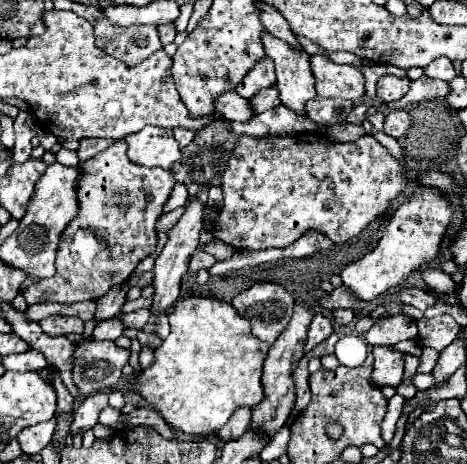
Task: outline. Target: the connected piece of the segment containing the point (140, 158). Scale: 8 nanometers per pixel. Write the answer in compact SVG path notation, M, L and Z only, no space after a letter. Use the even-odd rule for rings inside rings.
M146 126L144 130L130 134L128 142L128 158L134 164L148 168L170 168L176 160L180 160L180 146L172 136L172 130Z

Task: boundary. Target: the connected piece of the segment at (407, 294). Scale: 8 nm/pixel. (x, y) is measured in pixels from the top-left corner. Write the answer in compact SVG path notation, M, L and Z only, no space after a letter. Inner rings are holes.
M402 288L400 292L398 292L398 296L400 296L400 300L404 302L404 304L408 304L408 306L414 306L414 308L418 308L418 310L426 310L426 308L430 308L430 306L434 306L434 302L436 302L436 298L432 298L432 296L428 296L424 290L420 290L420 288Z

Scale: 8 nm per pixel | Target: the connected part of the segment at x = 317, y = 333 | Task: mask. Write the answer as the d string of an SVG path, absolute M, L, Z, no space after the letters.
M316 314L312 324L308 326L308 338L306 338L306 344L304 344L304 354L308 354L310 350L314 350L320 342L324 342L330 334L332 334L332 322L328 316L324 314Z

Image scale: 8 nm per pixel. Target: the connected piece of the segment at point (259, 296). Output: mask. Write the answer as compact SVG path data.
M258 282L246 292L240 292L232 306L252 326L252 334L272 344L292 318L294 296L280 284Z

